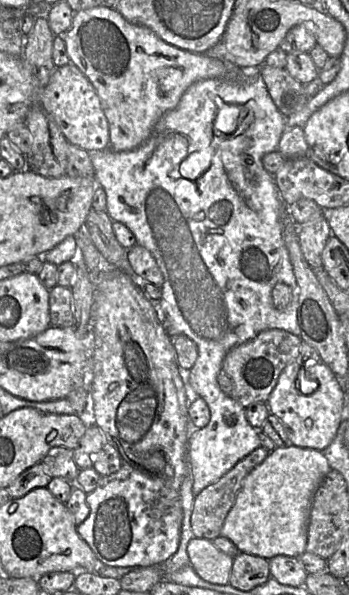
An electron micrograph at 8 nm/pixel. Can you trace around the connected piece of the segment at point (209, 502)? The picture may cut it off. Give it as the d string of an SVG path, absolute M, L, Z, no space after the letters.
M260 446L239 461L230 471L216 483L205 487L194 499L191 514L191 528L196 538L214 540L221 536L220 532L229 511L233 507L245 477L269 455L270 451Z

